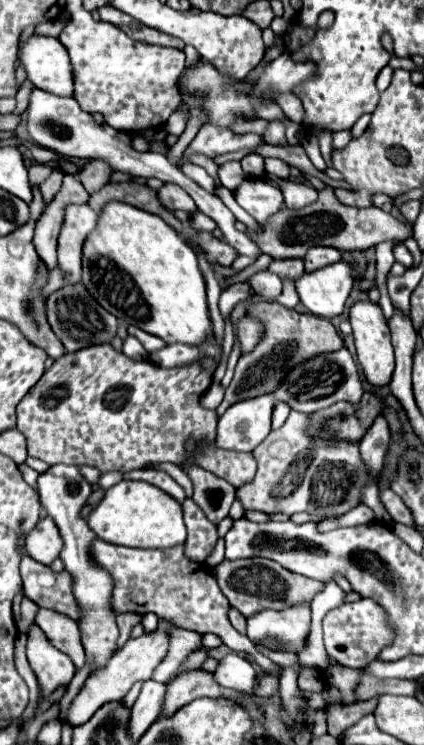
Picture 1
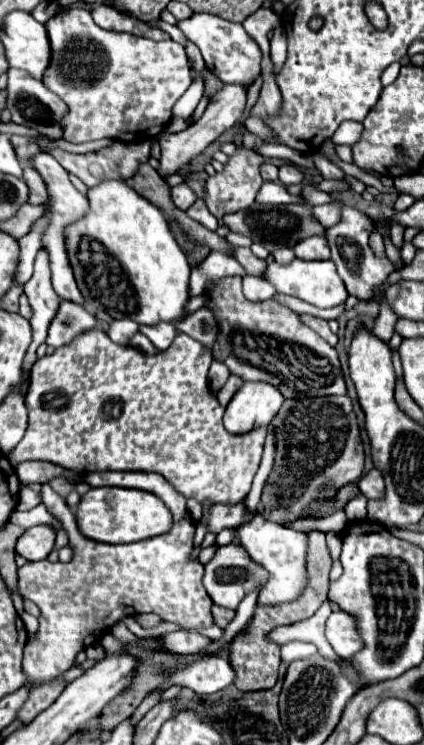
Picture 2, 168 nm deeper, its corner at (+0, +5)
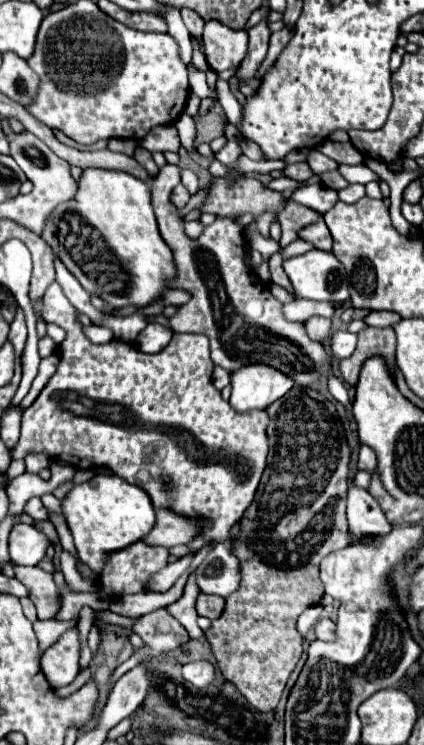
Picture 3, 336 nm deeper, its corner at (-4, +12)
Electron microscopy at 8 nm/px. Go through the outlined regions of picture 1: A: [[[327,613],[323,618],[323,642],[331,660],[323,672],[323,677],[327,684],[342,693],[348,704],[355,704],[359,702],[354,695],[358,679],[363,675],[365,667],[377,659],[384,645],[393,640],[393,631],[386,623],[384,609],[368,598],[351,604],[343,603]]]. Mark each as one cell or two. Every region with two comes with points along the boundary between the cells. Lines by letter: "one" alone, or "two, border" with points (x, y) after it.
A: two, border (331, 660), (337, 661), (342, 666), (346, 665), (350, 668), (360, 668), (362, 670)

